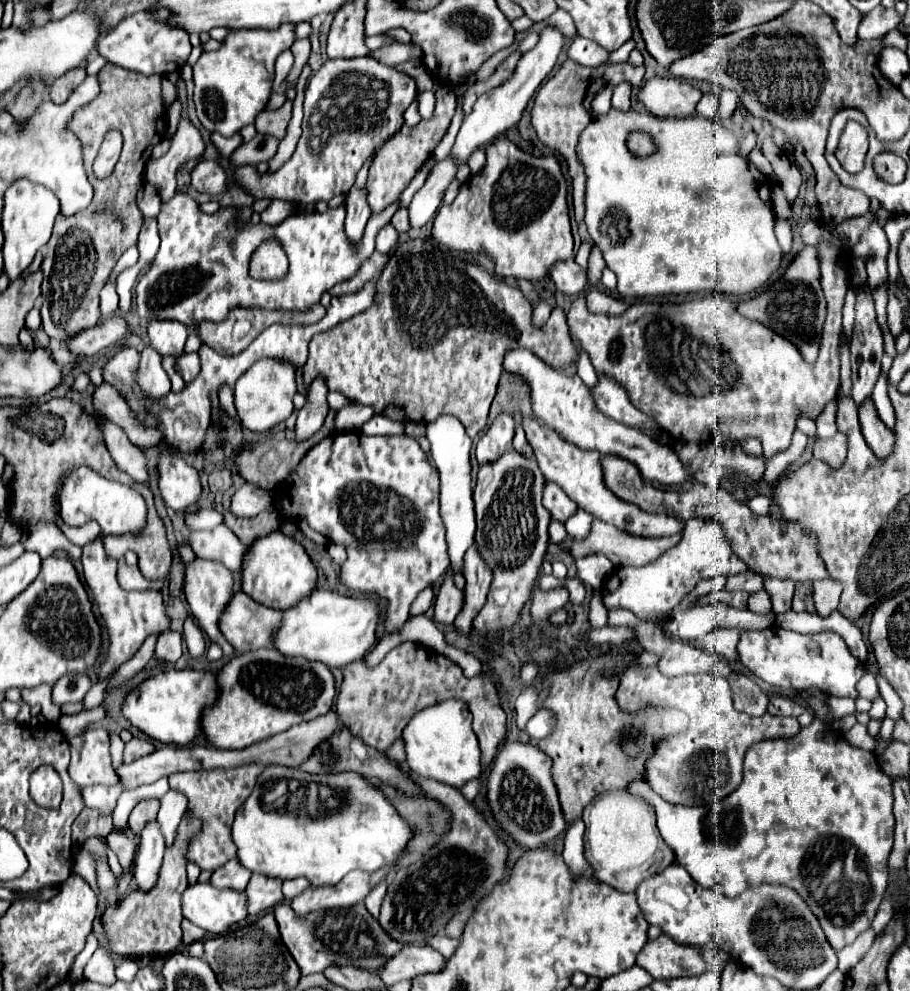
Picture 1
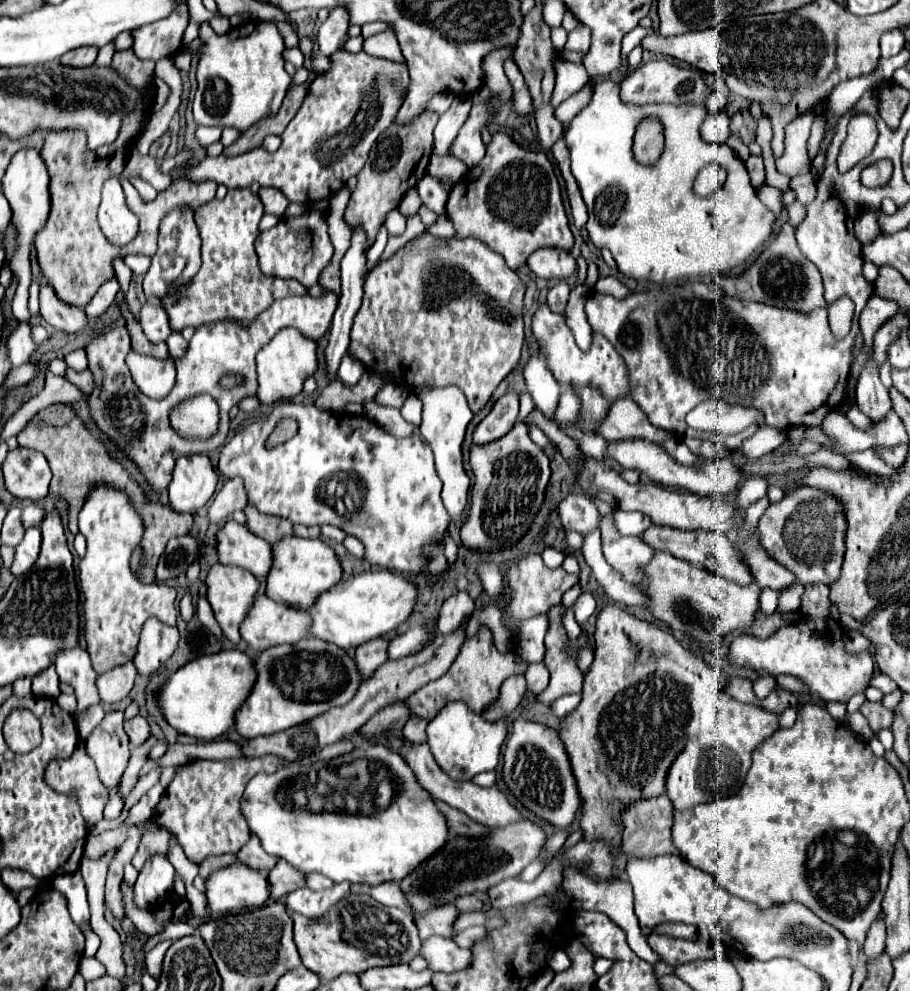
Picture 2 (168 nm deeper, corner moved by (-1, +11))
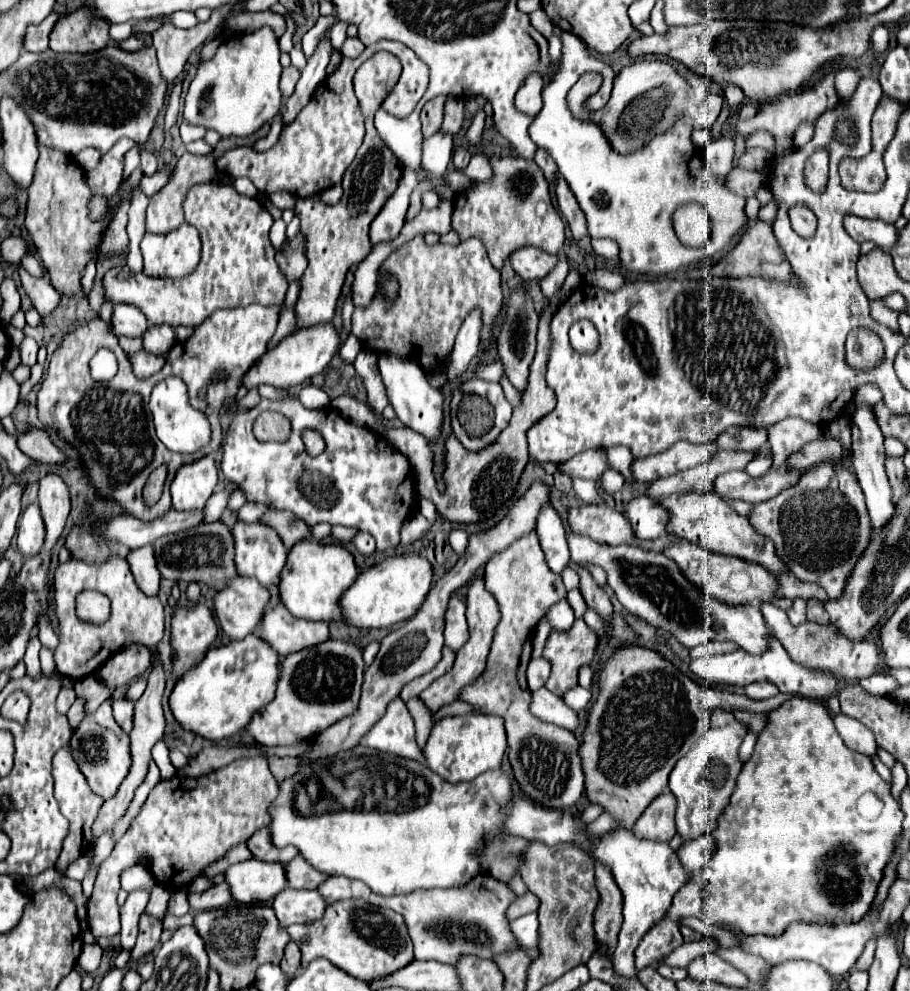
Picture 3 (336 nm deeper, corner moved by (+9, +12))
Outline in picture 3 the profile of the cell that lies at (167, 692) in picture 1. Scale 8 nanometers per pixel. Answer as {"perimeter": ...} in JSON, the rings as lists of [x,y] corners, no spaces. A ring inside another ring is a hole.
{"perimeter":[[[246,635],[240,641],[214,647],[194,671],[182,675],[170,695],[170,709],[174,719],[186,729],[204,739],[220,741],[246,731],[254,713],[258,713],[270,699],[274,699],[280,655],[264,639]]]}

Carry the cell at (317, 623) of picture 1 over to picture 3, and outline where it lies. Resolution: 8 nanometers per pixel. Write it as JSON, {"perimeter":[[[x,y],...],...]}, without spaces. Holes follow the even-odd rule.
{"perimeter":[[[394,555],[378,565],[362,571],[354,585],[342,595],[342,619],[360,629],[392,627],[408,621],[426,601],[432,589],[434,569],[426,557],[420,555]]]}

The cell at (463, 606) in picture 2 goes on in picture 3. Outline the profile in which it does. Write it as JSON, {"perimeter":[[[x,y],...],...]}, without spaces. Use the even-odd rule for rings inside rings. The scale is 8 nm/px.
{"perimeter":[[[452,597],[446,611],[446,629],[444,629],[444,645],[452,651],[458,651],[464,647],[464,643],[470,639],[468,623],[466,623],[466,605],[464,601]]]}

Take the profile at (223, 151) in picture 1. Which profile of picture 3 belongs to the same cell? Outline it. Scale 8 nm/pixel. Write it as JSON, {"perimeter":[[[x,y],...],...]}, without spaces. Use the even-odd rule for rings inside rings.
{"perimeter":[[[184,121],[180,125],[180,135],[182,135],[182,141],[184,143],[190,143],[190,141],[196,141],[196,139],[202,139],[206,133],[204,127],[198,127],[198,125],[190,125],[188,121]]]}

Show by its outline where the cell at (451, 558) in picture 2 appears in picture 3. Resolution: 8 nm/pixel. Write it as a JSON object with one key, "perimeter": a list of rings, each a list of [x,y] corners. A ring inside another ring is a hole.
{"perimeter":[[[418,496],[418,510],[429,522],[433,522],[436,519],[436,507],[435,505],[422,496]]]}

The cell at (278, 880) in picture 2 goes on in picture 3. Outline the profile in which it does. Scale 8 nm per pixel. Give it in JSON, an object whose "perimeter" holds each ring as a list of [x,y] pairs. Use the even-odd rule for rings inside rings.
{"perimeter":[[[294,857],[288,865],[286,865],[286,873],[288,873],[288,885],[294,889],[318,889],[320,883],[324,883],[328,879],[328,875],[324,875],[322,871],[314,869],[304,857]]]}

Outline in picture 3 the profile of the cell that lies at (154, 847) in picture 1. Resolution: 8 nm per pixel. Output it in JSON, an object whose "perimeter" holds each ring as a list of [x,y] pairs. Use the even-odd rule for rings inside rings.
{"perimeter":[[[132,891],[126,899],[126,903],[120,909],[122,919],[122,931],[120,931],[120,945],[122,949],[132,949],[138,937],[138,919],[144,913],[144,907],[148,903],[150,893],[148,891]]]}

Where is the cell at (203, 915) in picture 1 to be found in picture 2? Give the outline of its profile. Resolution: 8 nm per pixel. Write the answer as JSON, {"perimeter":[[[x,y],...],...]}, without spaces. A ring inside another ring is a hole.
{"perimeter":[[[230,864],[212,872],[206,882],[206,908],[226,912],[234,908],[258,908],[268,900],[266,872],[248,870],[244,864]]]}

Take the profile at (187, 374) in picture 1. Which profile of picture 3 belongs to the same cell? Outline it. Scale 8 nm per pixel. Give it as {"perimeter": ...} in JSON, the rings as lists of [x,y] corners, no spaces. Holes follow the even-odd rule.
{"perimeter":[[[150,325],[142,335],[142,347],[150,353],[166,353],[174,345],[174,329],[170,325]]]}

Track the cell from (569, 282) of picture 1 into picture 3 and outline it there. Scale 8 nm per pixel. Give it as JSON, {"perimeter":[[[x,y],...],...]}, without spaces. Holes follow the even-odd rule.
{"perimeter":[[[520,247],[510,255],[512,269],[524,281],[532,281],[532,279],[538,281],[546,277],[556,267],[556,261],[558,261],[556,255],[546,255],[544,251],[534,247]]]}

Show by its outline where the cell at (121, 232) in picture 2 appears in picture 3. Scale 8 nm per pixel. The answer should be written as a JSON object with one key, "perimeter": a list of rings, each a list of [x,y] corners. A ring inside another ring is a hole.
{"perimeter":[[[120,139],[108,153],[102,155],[100,165],[86,173],[86,185],[90,187],[92,195],[110,197],[118,191],[124,169],[124,155],[132,147],[134,147],[132,139]]]}

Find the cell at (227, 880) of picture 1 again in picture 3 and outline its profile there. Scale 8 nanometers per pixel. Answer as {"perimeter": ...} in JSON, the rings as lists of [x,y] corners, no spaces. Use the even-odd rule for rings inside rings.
{"perimeter":[[[262,827],[260,831],[256,831],[256,833],[248,839],[248,847],[250,847],[250,851],[254,853],[254,857],[258,857],[258,859],[282,861],[282,863],[288,863],[290,859],[294,859],[294,857],[300,853],[296,847],[284,847],[284,849],[274,847],[268,827]]]}

